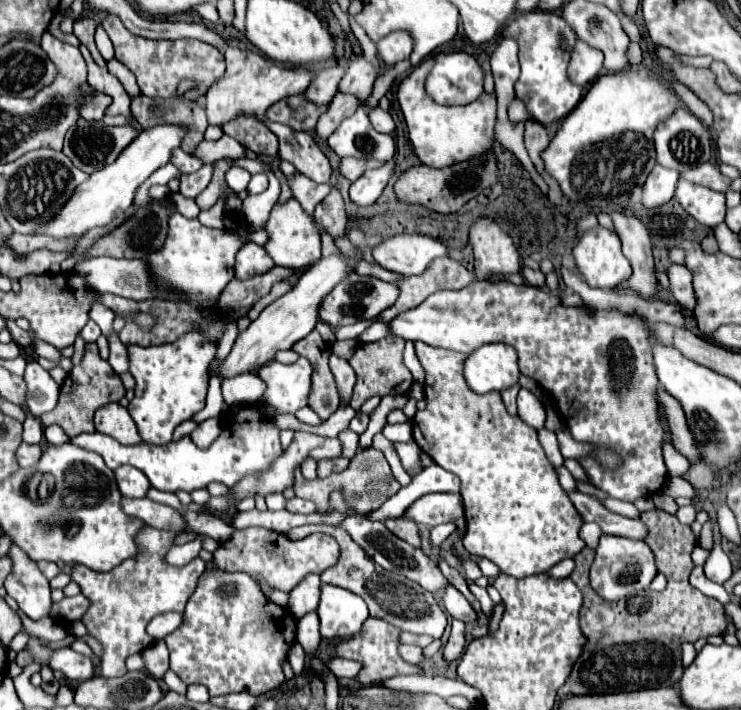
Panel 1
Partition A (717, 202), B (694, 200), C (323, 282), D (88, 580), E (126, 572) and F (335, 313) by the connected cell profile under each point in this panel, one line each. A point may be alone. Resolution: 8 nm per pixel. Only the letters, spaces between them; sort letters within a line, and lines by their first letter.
A B
C
D E
F

